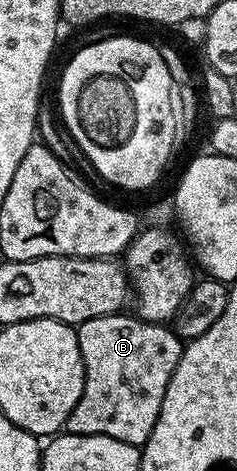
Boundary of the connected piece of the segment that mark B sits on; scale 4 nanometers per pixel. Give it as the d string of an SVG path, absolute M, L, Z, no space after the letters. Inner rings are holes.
M118 312L99 316L76 327L79 352L83 356L85 383L83 396L79 396L79 404L75 404L64 429L70 434L83 436L111 436L115 440L123 440L127 444L141 448L151 436L155 420L159 420L159 408L163 408L167 384L171 384L175 364L179 364L181 359L183 342L168 325L145 322L136 316L128 318L127 315L128 313Z

